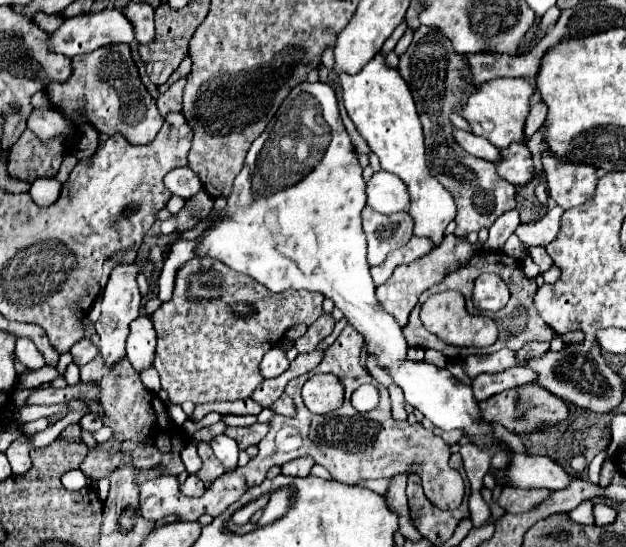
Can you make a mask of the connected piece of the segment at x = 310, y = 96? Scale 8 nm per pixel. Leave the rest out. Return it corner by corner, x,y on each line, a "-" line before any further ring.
302,82
290,92
284,104
276,112
276,122
270,124
250,146
244,168
234,180
228,202
222,210
210,212
208,228
198,236
202,242
196,244
196,258
216,258
228,268
246,274
266,286
272,292
284,290
314,290
330,298
336,308
342,310
348,324
358,330
364,338
366,354
374,356
378,366
388,370
394,384
402,388
404,398
416,410
420,410
430,422
440,430
462,430
470,444
478,448
498,446
490,460
492,472
504,472
510,466
514,450
500,438
494,436
494,426
482,420
478,400
472,388
458,378
454,378
446,368
438,368
428,362
416,362
408,358
408,342
402,334
396,318
380,306
376,298
376,286
370,276
370,266
366,260
366,238
362,234
360,212
366,206
362,166
358,164
356,150
346,134
340,120
336,96
328,84
322,82

